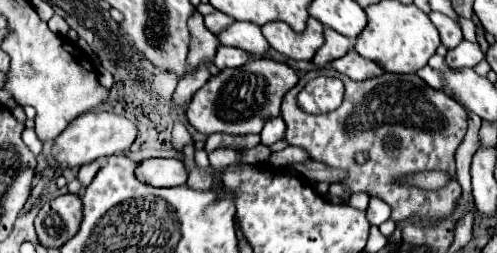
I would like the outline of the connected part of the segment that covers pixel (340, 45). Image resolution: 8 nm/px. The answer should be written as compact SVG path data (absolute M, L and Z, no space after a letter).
M326 28L324 30L324 44L318 48L318 52L314 54L312 62L322 68L322 66L328 66L332 60L336 58L342 58L350 48L352 48L354 40L342 36L342 34L336 34L332 28Z

